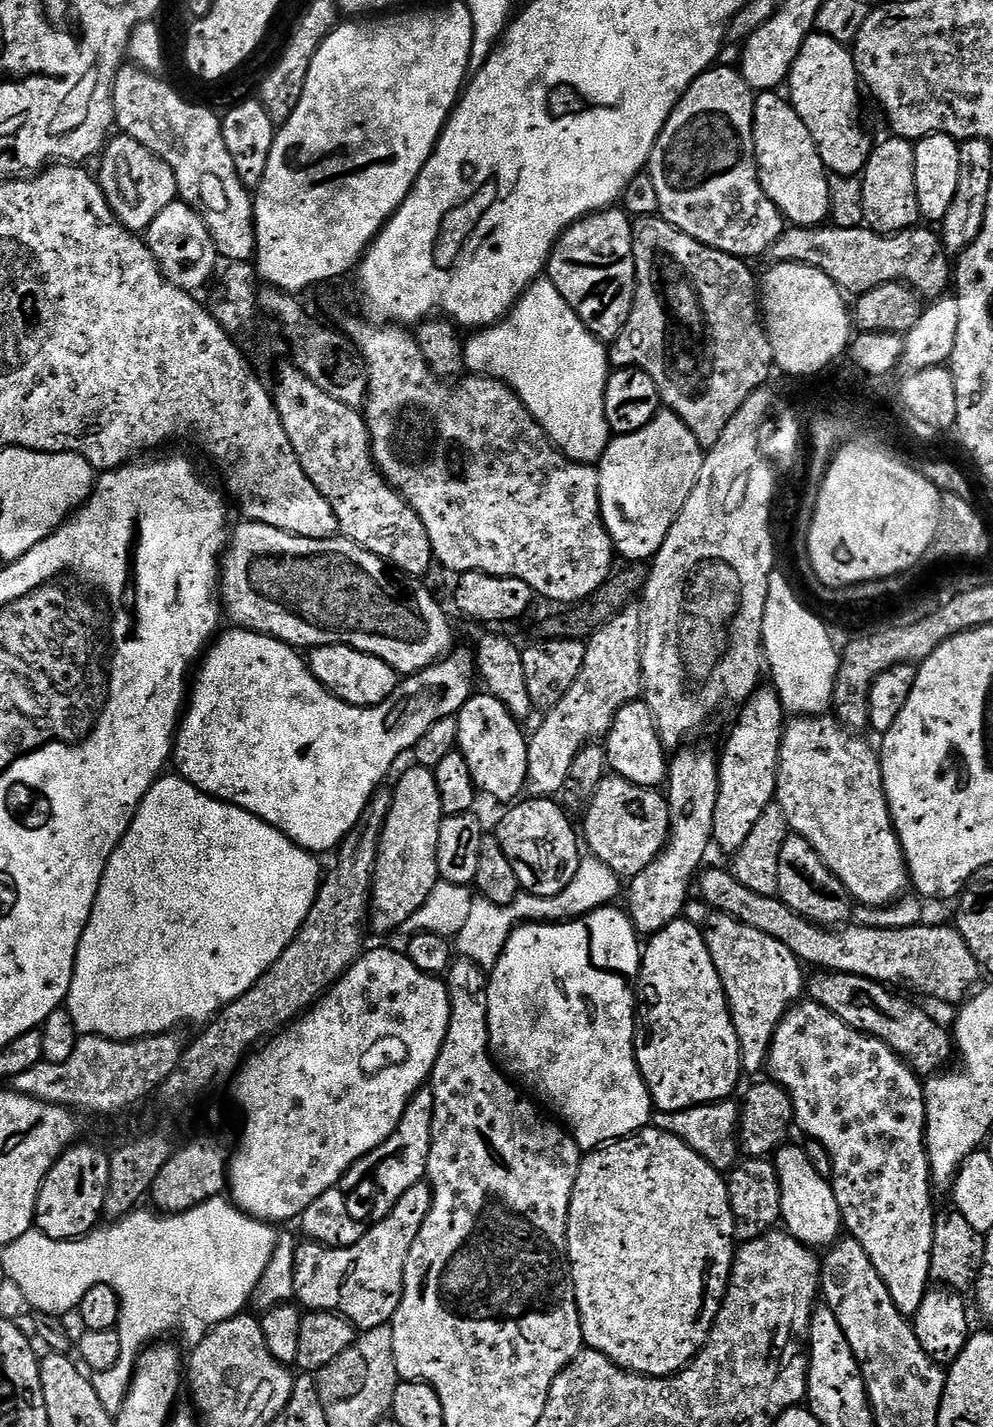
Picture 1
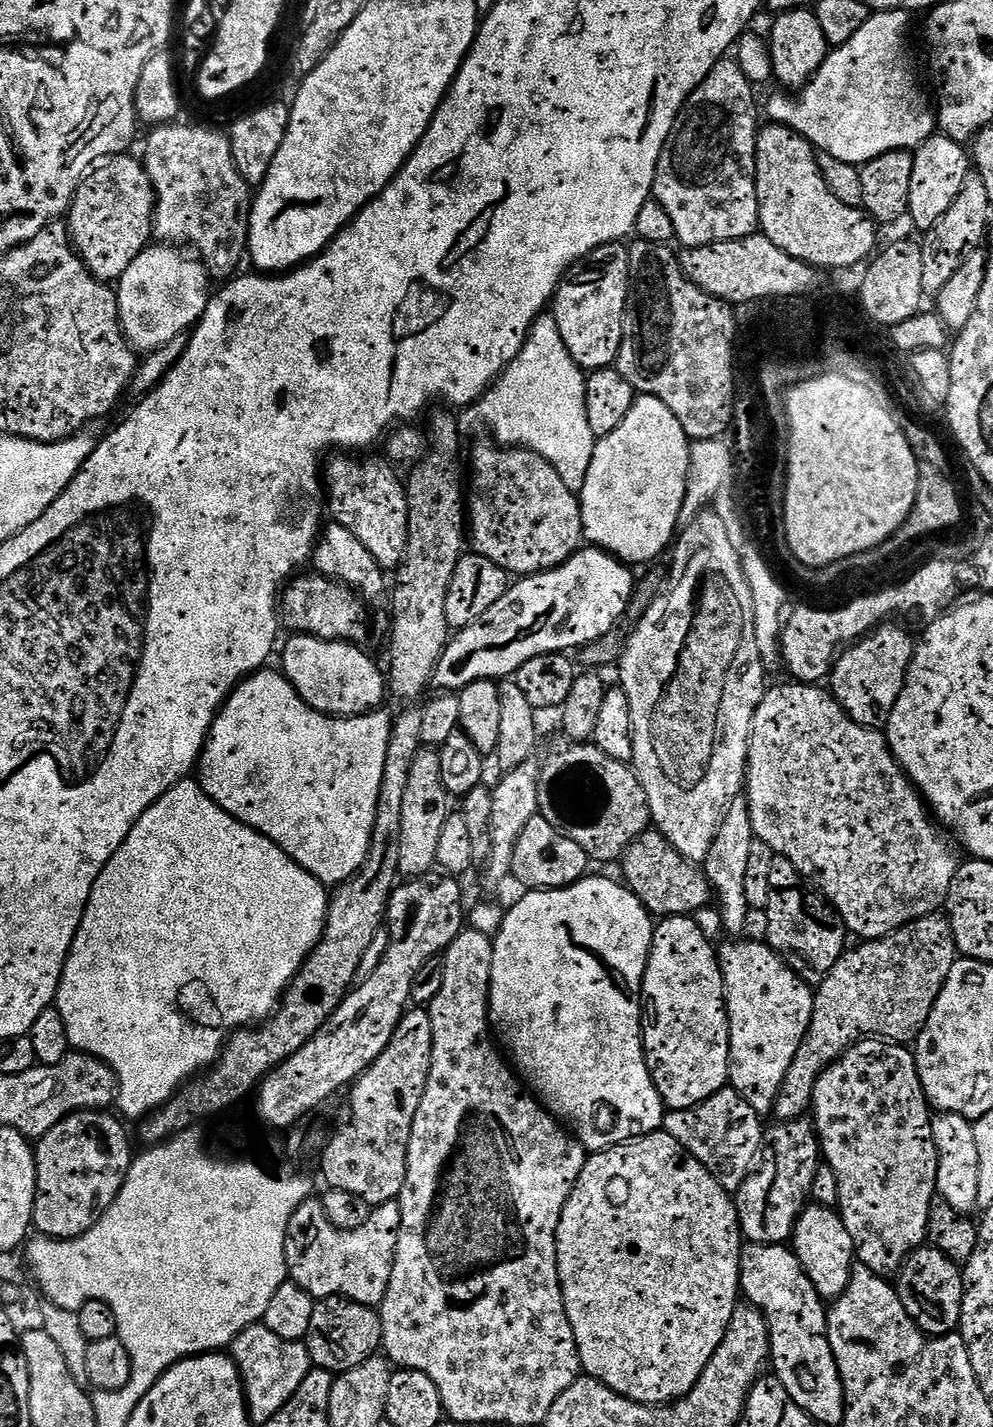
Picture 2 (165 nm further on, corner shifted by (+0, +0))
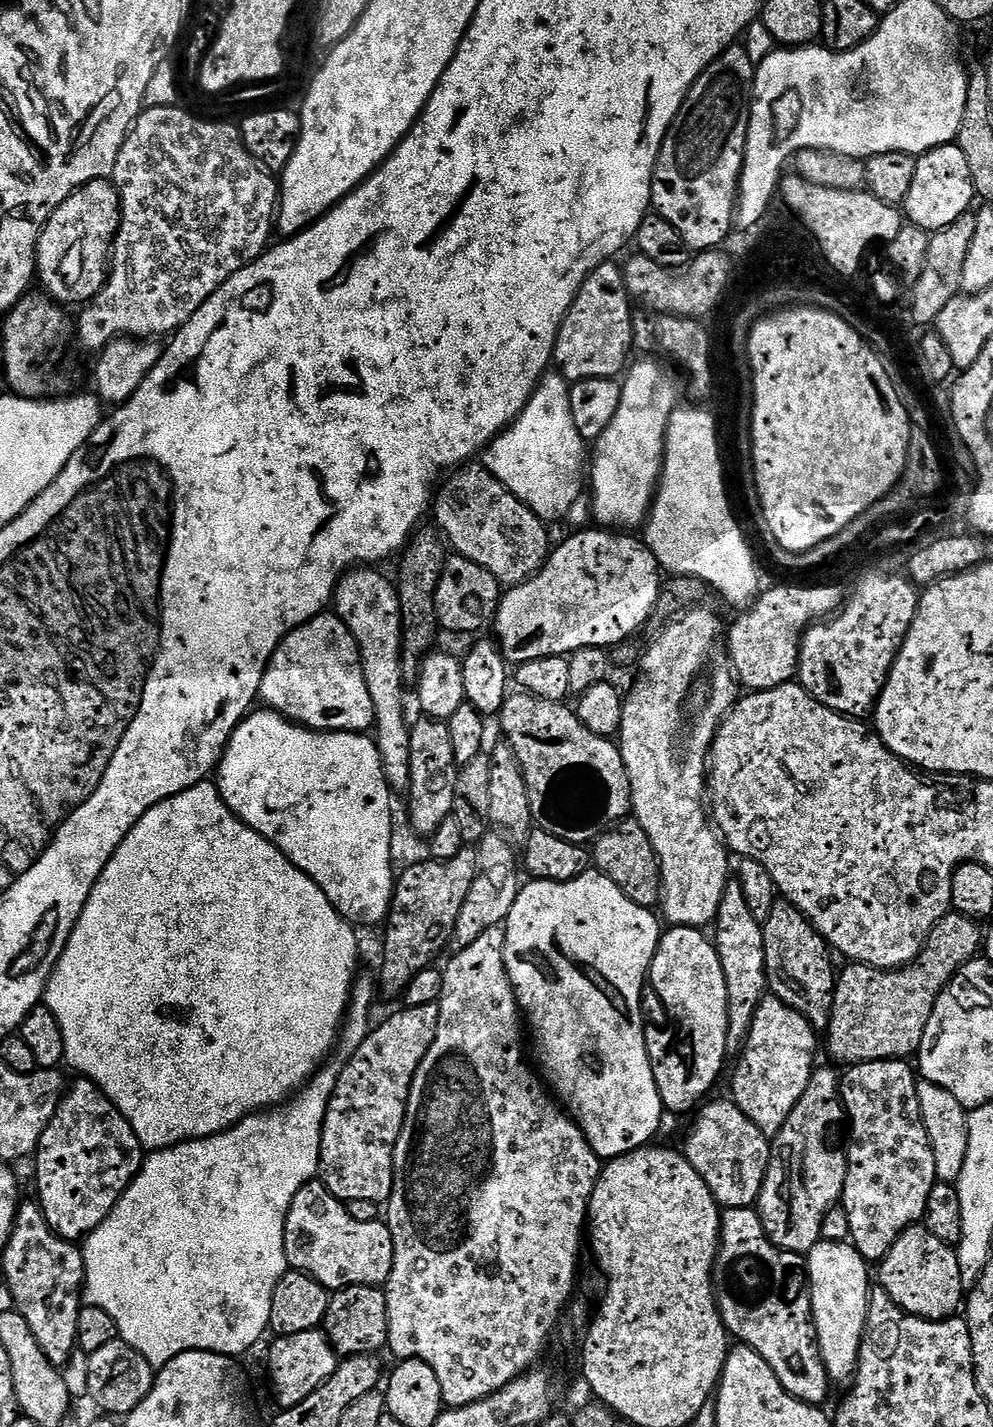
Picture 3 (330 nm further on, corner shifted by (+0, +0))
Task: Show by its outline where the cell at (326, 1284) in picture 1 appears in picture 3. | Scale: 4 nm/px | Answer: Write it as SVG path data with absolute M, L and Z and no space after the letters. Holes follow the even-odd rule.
M319 1179L310 1181L298 1194L294 1194L294 1202L286 1218L284 1231L284 1249L289 1269L306 1272L317 1282L329 1290L339 1290L350 1286L387 1285L394 1266L394 1242L392 1231L383 1219L370 1222L358 1222L348 1213L348 1205L339 1200Z

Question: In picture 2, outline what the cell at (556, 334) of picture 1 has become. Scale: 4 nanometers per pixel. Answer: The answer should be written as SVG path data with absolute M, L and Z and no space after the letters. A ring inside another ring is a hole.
M541 314L528 331L528 340L516 360L508 364L495 384L484 393L474 411L477 418L492 431L491 439L495 443L514 448L531 448L539 456L546 458L546 462L550 462L550 466L558 470L562 482L566 482L566 486L570 486L570 490L578 494L584 489L586 474L590 474L590 462L594 458L598 439L590 428L590 418L586 416L587 385L586 372L571 357L554 316Z

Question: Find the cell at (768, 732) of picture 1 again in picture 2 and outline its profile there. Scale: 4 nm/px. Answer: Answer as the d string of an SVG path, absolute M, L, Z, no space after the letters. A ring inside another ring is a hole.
M738 798L718 826L710 854L702 862L702 871L712 887L715 903L720 903L720 924L724 928L744 928L748 924L750 909L746 902L746 865L750 862L750 850L755 840L747 799Z

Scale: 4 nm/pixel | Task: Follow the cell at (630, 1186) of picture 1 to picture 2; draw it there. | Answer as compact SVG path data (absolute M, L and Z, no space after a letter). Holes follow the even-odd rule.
M652 1132L649 1136L608 1148L605 1152L591 1153L585 1159L582 1174L573 1186L570 1198L562 1210L556 1231L558 1278L562 1286L562 1298L568 1321L574 1330L583 1375L593 1376L610 1390L639 1404L667 1406L676 1403L683 1396L688 1396L698 1378L702 1378L710 1358L714 1358L730 1326L734 1310L738 1307L738 1297L741 1295L741 1251L740 1219L733 1197L715 1180L710 1170L706 1170L706 1166L702 1166L702 1162L698 1162L698 1158L694 1158L678 1141L670 1138L668 1132Z

